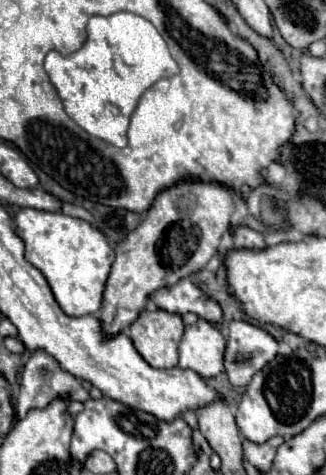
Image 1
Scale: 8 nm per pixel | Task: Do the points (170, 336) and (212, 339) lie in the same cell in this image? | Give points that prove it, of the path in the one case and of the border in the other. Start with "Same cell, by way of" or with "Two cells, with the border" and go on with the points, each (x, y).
Two cells, with the border (178, 366), (178, 348), (179, 343), (183, 338), (186, 326)

